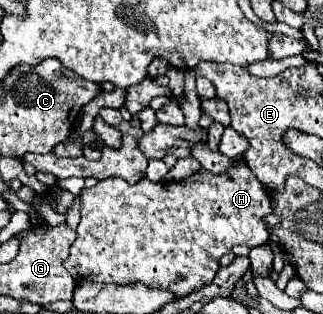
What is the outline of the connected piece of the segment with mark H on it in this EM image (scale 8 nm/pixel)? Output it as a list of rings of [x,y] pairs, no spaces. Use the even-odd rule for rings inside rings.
[[[244,162],[234,164],[224,174],[200,170],[180,182],[152,182],[142,178],[138,184],[126,184],[126,180],[106,178],[94,188],[84,188],[80,192],[80,202],[82,220],[76,230],[78,236],[70,248],[68,260],[64,262],[64,268],[74,280],[104,284],[144,282],[148,286],[166,288],[176,296],[186,296],[214,280],[220,268],[220,258],[236,244],[256,248],[266,244],[270,238],[264,226],[264,216],[272,212],[268,192]]]

